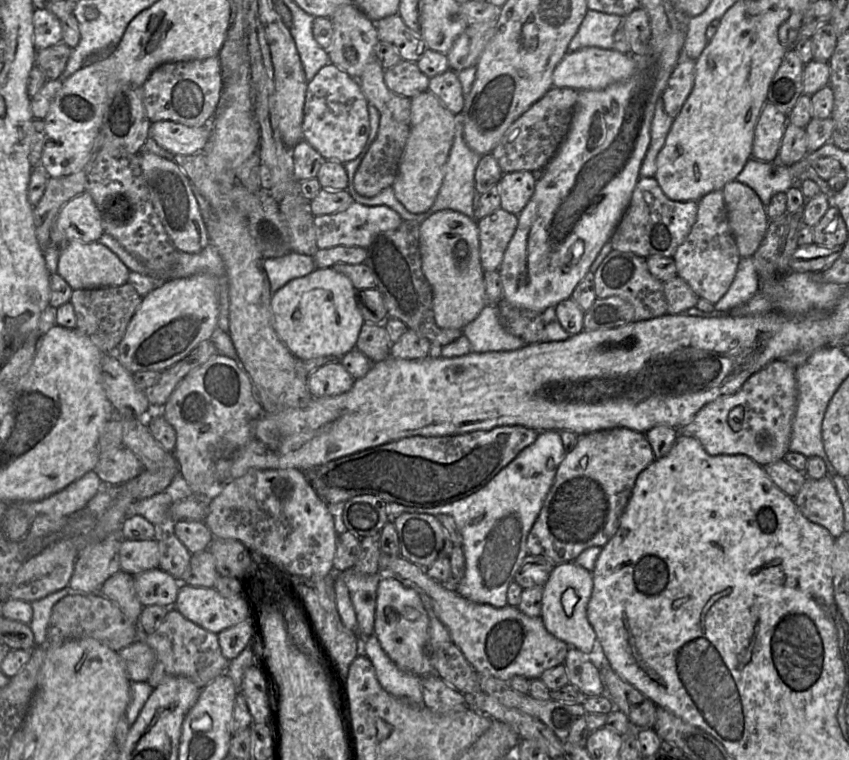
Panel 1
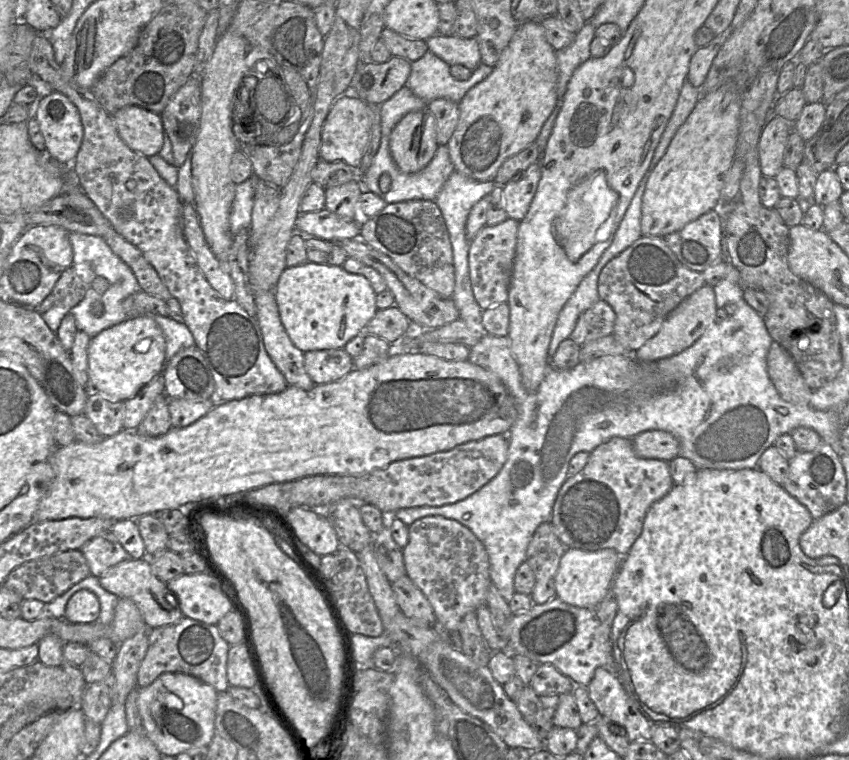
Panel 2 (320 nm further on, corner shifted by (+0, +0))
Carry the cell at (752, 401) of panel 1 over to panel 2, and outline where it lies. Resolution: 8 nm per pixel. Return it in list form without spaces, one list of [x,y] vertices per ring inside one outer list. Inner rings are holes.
[[[648,430],[632,438],[635,453],[646,459],[671,461],[680,453],[679,441],[670,433],[662,430]]]

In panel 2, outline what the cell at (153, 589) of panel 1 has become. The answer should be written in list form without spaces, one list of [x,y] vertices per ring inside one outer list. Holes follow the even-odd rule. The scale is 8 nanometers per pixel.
[[[147,555],[141,559],[127,559],[107,570],[99,577],[101,586],[108,592],[116,595],[118,598],[131,599],[139,609],[142,618],[149,628],[158,628],[172,625],[179,622],[184,616],[179,608],[177,600],[173,599],[174,595],[168,590],[166,583],[158,579],[151,571],[149,558]]]

